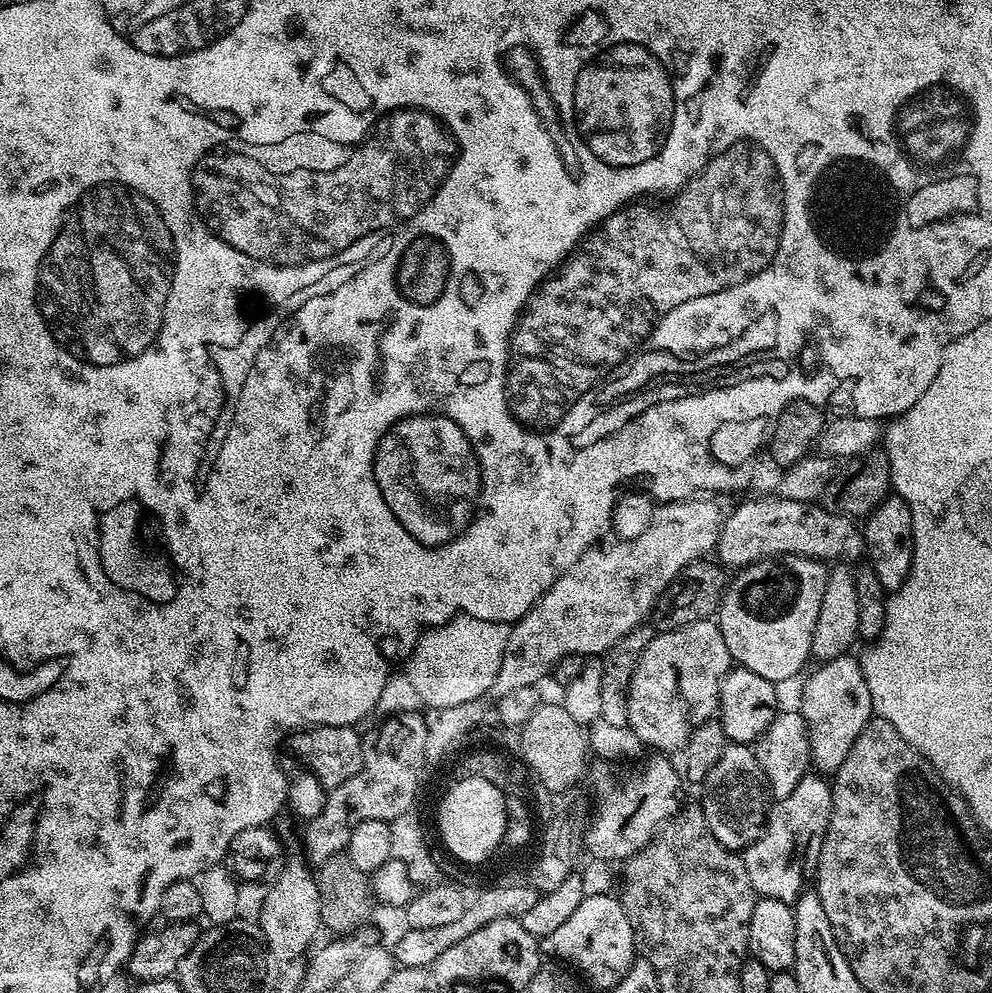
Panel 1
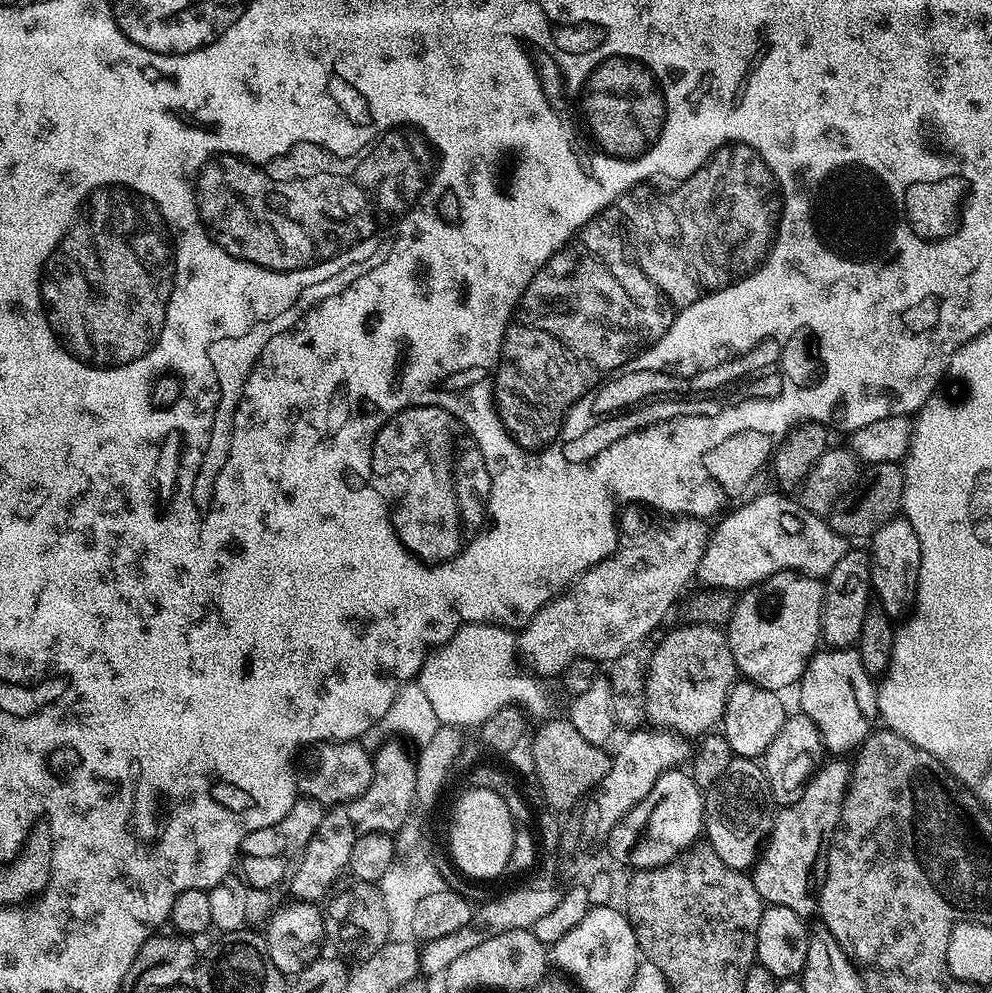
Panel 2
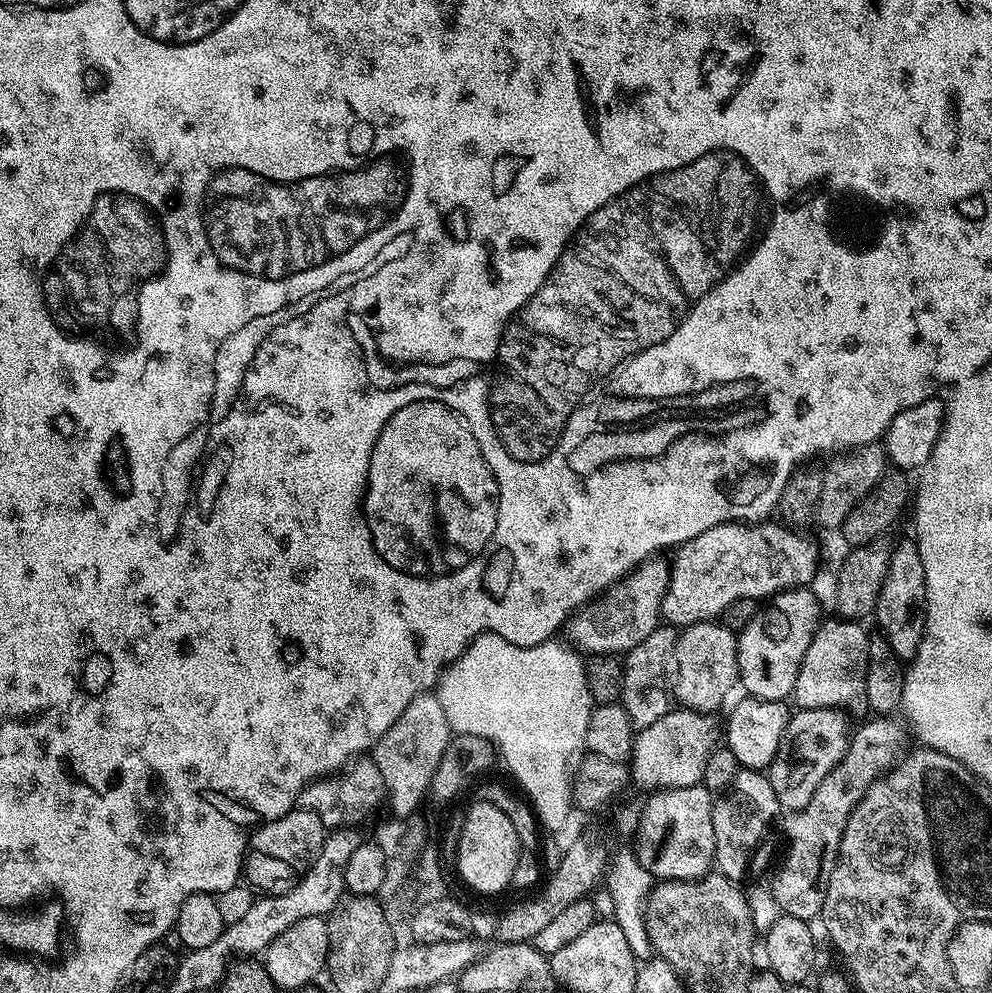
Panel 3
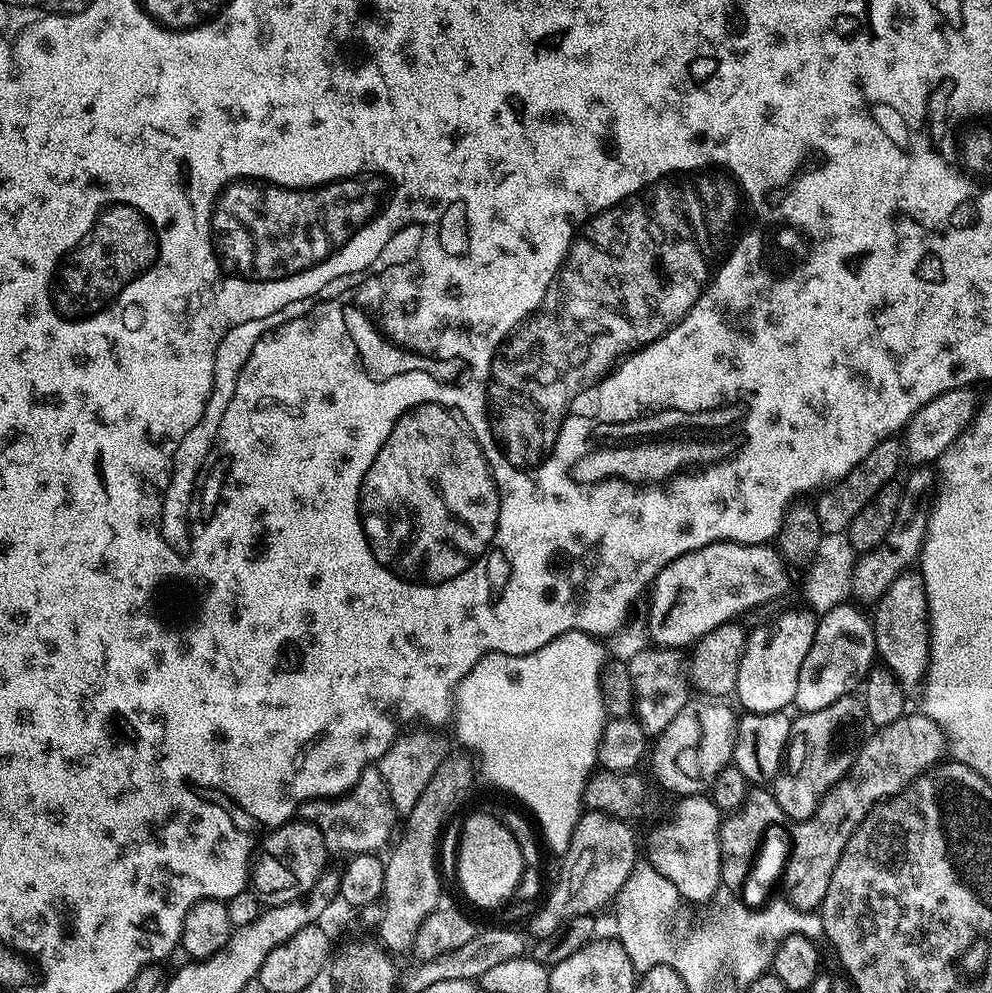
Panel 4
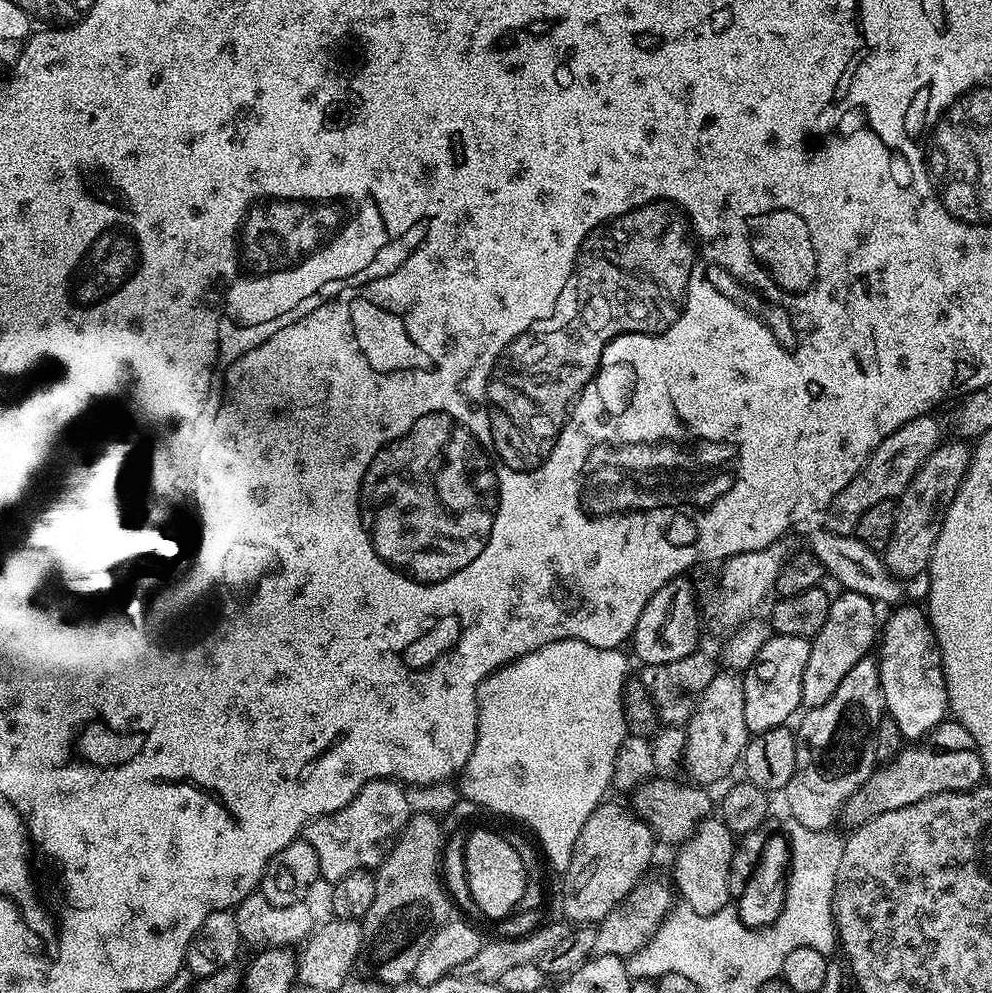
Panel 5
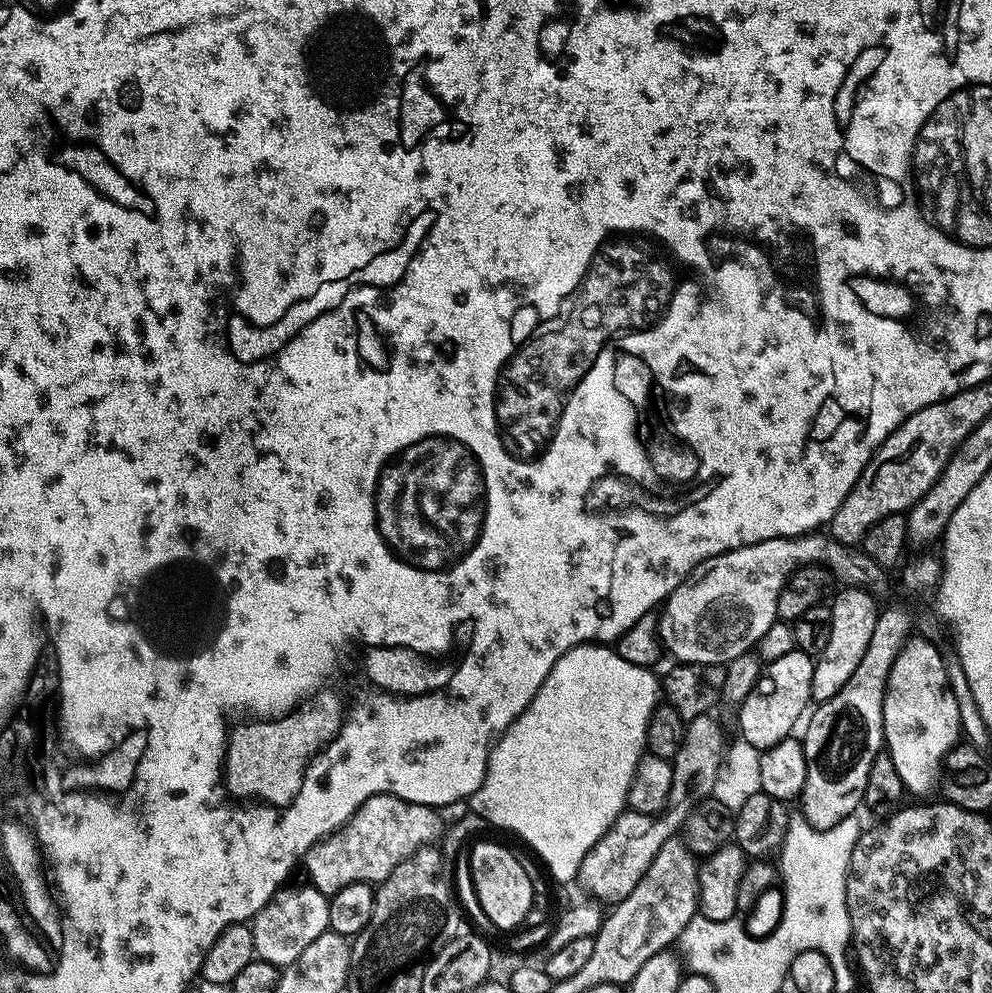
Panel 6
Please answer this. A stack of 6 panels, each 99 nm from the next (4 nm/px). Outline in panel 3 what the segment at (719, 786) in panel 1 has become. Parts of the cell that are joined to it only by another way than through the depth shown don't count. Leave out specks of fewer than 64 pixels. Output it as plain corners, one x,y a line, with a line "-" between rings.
741,768
736,783
727,792
717,795
712,805
716,843
715,871
727,880
743,881
743,876
752,864
756,847
763,842
772,819
781,815
781,812
778,797
774,795
774,786
770,786
767,775
755,768

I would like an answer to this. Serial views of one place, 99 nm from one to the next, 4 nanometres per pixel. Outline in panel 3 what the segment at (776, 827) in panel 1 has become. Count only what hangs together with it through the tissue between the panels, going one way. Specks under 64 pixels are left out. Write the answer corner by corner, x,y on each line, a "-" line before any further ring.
872,719
876,720
866,721
857,732
855,729
851,733
842,762
838,762
838,766
834,766
834,770
830,770
826,778
822,778
818,790
814,790
814,798
810,798
808,805
797,812
787,813
788,821
784,824
784,832
788,835
788,853
785,854
784,861
772,880
770,897
771,903
783,915
809,922
819,917
826,902
830,874
836,865
842,830
846,830
846,822
854,806
858,806
868,787
888,769
894,767
909,747
909,729
899,719

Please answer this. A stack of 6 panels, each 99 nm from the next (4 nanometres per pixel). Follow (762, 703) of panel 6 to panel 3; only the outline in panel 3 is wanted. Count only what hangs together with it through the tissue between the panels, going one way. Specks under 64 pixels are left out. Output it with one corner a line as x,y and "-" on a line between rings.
807,587
778,592
759,609
753,620
738,632
739,683
744,692
760,700
787,701
794,690
802,658
822,623
821,602

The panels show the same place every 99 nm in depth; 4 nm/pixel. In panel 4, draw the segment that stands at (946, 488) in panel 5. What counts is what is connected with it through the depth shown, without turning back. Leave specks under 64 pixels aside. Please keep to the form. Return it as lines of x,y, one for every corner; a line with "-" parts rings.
916,466
911,470
913,472
902,480
900,505
884,543
879,544
877,548
871,548
855,561
851,595
857,601
879,600
880,595
890,586
890,582
894,582
894,578
909,571
919,561
920,552
928,537
928,523
932,517
934,493
938,488
938,472
932,466

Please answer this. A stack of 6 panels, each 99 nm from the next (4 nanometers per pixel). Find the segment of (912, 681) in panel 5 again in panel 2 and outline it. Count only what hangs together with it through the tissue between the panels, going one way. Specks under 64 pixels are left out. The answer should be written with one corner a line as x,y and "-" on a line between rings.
903,518
886,522
871,536
870,559
872,562
872,590
878,607
893,620
900,622
911,613
916,606
918,590
918,570
922,562
922,550
918,546
918,534
914,534
914,526

